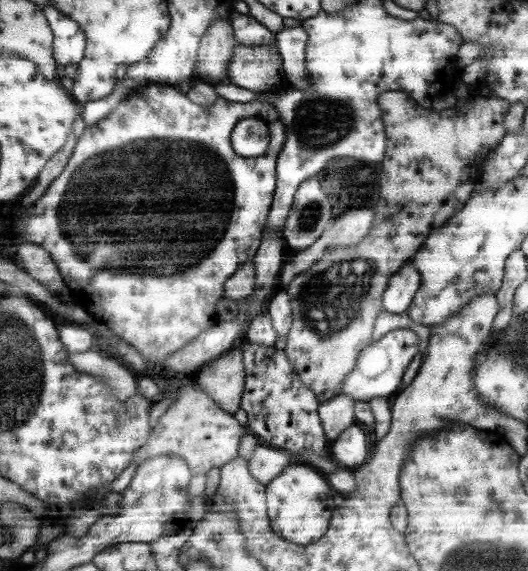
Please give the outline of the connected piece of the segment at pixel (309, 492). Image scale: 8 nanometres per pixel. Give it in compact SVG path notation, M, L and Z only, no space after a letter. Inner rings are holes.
M297 463L288 465L266 485L266 504L272 531L301 546L321 540L327 534L333 511L338 509L325 476L310 465Z

